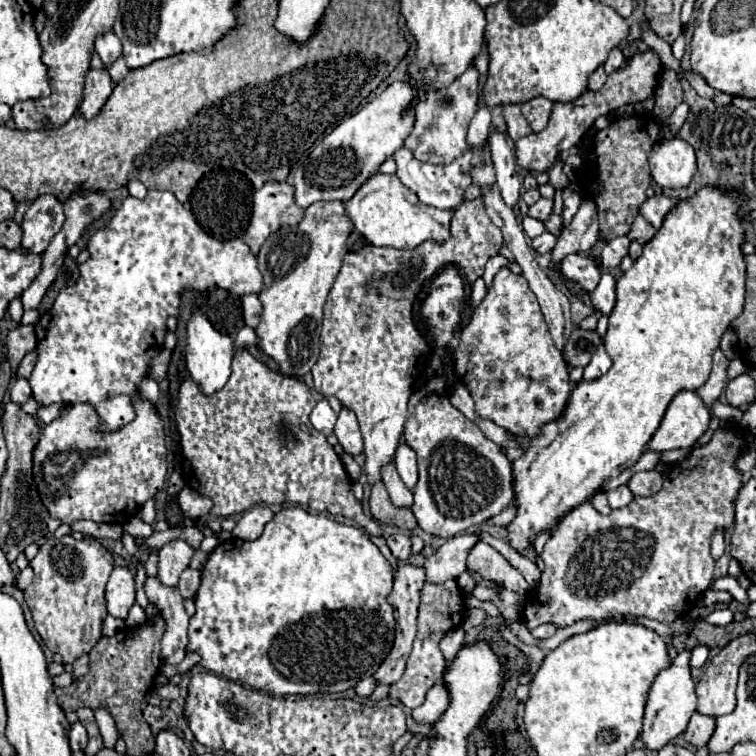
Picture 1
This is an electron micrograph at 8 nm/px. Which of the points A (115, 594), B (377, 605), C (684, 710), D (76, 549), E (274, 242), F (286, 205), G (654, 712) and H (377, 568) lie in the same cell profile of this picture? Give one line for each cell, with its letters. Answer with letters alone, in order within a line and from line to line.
A
B H
C G
D
E
F

